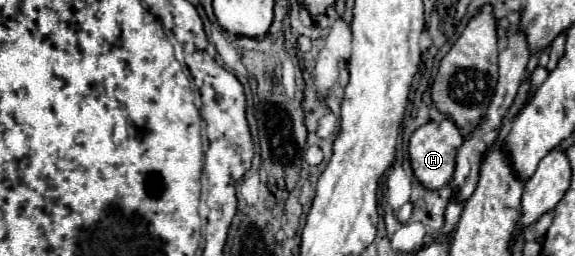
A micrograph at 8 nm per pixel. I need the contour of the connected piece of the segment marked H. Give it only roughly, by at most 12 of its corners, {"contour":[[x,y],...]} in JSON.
{"contour":[[451,119],[409,137],[411,169],[439,189],[455,171],[463,135]]}

